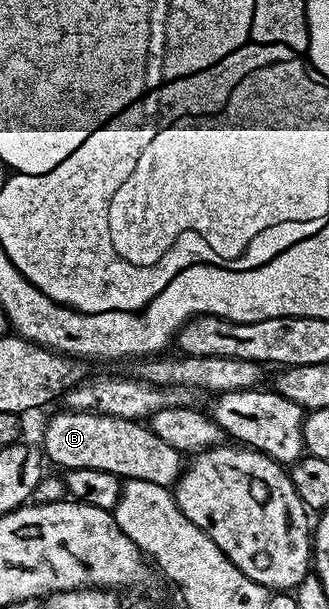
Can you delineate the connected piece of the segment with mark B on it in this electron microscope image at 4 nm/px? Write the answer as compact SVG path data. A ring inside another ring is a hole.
M61 409L44 427L42 451L49 464L57 463L58 466L62 467L61 469L69 471L78 469L104 470L124 481L141 479L166 488L171 488L175 484L176 480L180 478L182 470L181 452L176 451L170 445L166 445L166 441L162 441L162 437L154 434L151 426L134 419L99 415L97 411Z

